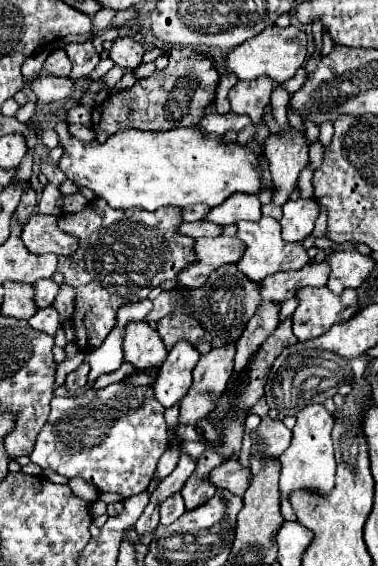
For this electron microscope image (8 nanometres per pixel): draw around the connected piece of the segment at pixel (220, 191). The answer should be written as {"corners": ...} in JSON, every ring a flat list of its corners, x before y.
{"corners":[[65,121,55,125,55,133,59,137,59,147,63,147,63,157,59,161,59,169,71,179,77,187,89,187,97,197,105,199,115,209,129,209,129,207,145,207,147,211,155,211,157,207,171,205,171,207,187,207,195,203,203,203,207,207,221,205,231,193,257,193,261,185,273,187,269,179,269,169,261,173,259,169,259,155,253,153,251,145,237,145,237,143,223,143,221,137,205,135,199,127,185,127,185,129,171,129,165,133,149,133,141,129,121,131,111,135,105,143,93,141,79,141,75,139]]}

